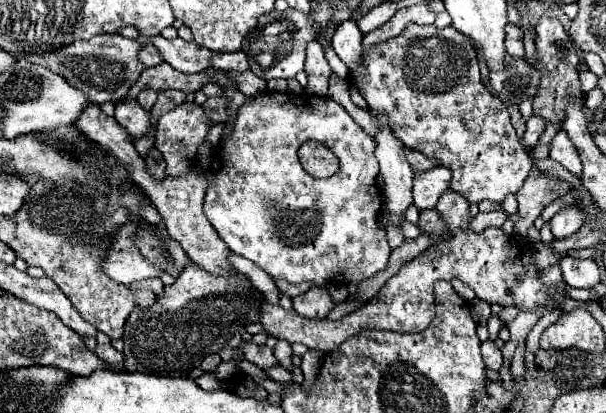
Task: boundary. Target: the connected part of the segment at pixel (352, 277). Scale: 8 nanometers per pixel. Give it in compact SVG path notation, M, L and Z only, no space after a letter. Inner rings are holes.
M263 91L255 95L255 99L247 97L237 109L235 123L223 131L219 157L209 169L203 213L233 253L247 257L273 275L273 279L291 283L311 281L317 287L323 287L329 281L361 283L383 271L391 255L385 231L377 223L381 213L377 175L379 163L375 157L375 139L367 135L339 103L329 97ZM309 139L325 143L339 157L341 167L335 175L315 179L301 167L297 151Z

